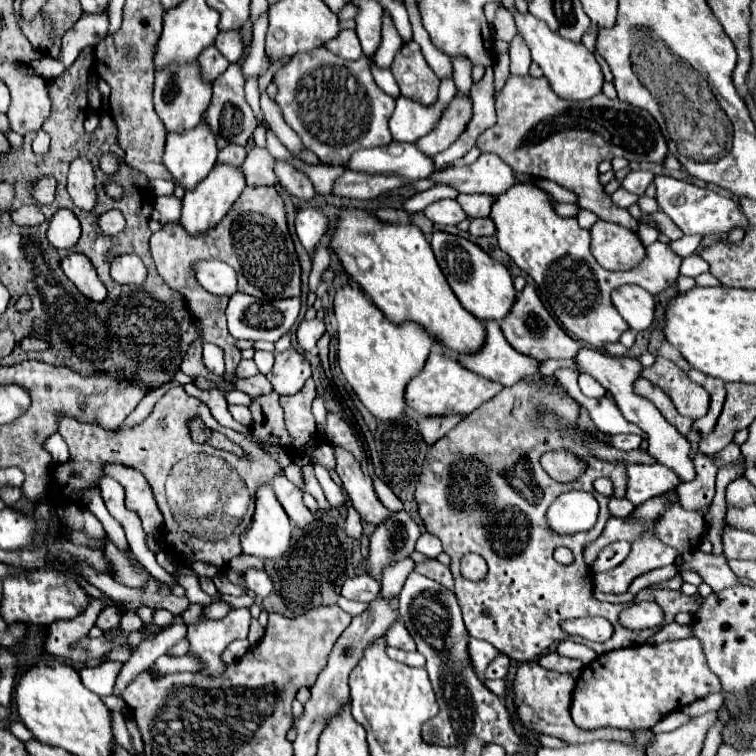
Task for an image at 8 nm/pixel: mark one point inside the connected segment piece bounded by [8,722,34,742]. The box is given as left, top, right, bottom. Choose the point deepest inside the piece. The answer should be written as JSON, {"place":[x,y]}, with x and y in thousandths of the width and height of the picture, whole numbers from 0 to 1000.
{"place":[24,964]}

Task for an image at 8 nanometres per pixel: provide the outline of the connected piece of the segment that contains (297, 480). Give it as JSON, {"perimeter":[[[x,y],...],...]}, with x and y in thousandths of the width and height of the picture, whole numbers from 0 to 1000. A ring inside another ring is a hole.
{"perimeter":[[[386,612],[377,622],[378,631],[396,647],[403,648],[402,638],[399,635],[398,618]]]}

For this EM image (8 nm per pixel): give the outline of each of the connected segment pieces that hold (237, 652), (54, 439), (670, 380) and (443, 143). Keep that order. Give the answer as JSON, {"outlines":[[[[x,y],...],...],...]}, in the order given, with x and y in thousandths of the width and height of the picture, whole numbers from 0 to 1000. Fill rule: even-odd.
{"outlines":[[[[307,849],[307,852],[299,857],[299,862],[294,865],[294,868],[296,868],[296,876],[300,880],[307,878],[310,873],[320,870],[328,857],[331,857],[331,849]]],[[[77,571],[61,582],[58,593],[66,599],[70,611],[75,615],[87,611],[91,606],[89,587],[85,585],[83,579],[79,577],[79,574],[77,574]]],[[[868,471],[868,479],[860,487],[849,487],[847,497],[868,508],[892,532],[902,550],[921,556],[937,545],[939,521],[918,508],[889,476]]],[[[603,124],[598,130],[598,135],[587,143],[587,151],[585,151],[582,161],[574,167],[574,172],[569,172],[563,180],[550,185],[553,198],[571,209],[579,201],[595,196],[601,190],[601,185],[606,185],[608,177],[619,169],[622,156],[624,156],[622,124],[616,124],[616,127]]]]}

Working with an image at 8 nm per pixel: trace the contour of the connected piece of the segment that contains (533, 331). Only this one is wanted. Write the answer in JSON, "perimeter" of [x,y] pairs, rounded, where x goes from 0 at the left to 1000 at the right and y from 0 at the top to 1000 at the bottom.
{"perimeter":[[[693,378],[693,384],[683,392],[680,405],[675,407],[675,413],[661,423],[661,434],[672,450],[672,455],[685,463],[688,468],[696,468],[701,474],[709,476],[722,476],[722,474],[759,474],[759,468],[765,466],[767,455],[762,450],[757,450],[733,423],[730,418],[722,413],[720,402],[714,405],[714,394],[709,389],[709,384],[704,378]]]}

